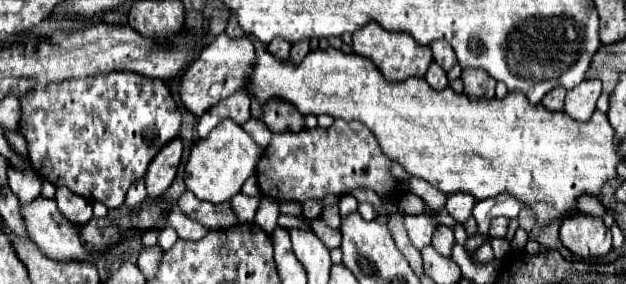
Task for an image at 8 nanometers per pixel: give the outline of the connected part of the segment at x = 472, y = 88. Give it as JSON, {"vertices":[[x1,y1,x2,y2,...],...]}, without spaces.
{"vertices":[[466,68,462,72,462,82,464,82,464,94,470,98,494,98,494,88,496,80,486,74,486,70,478,68]]}

